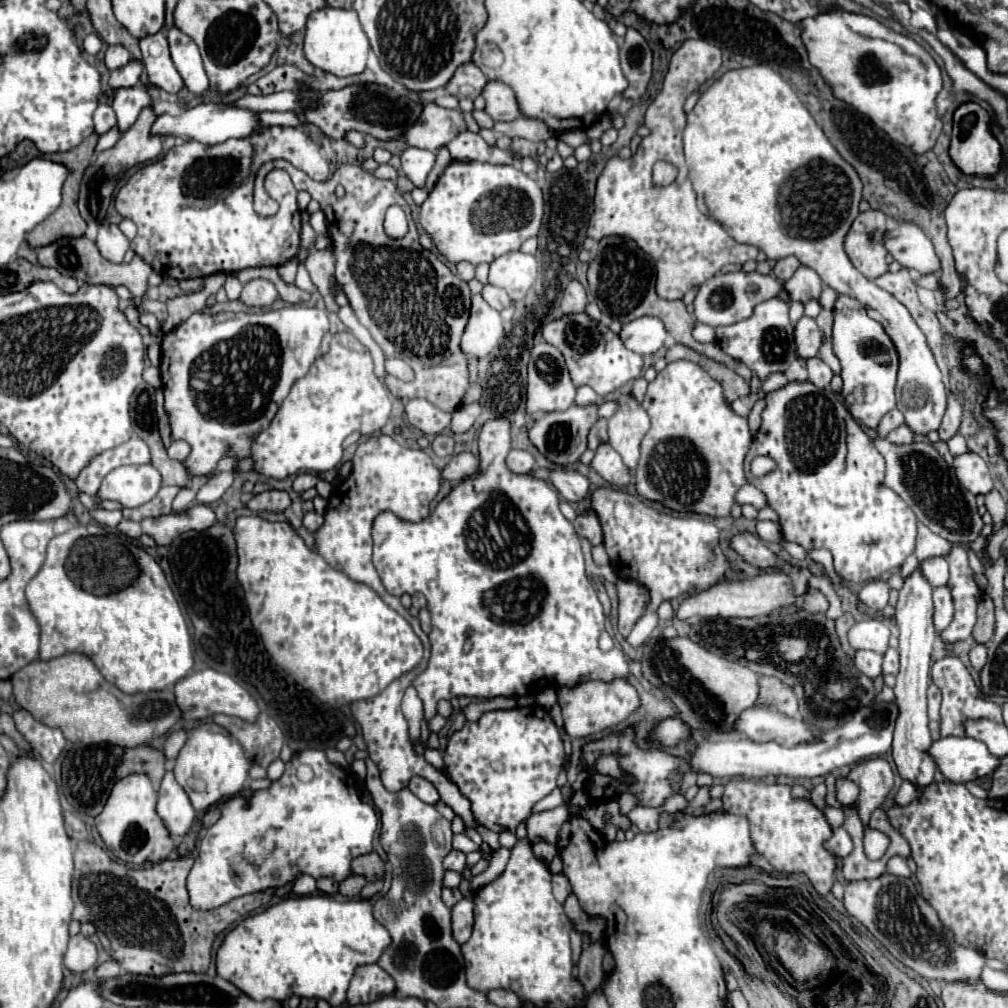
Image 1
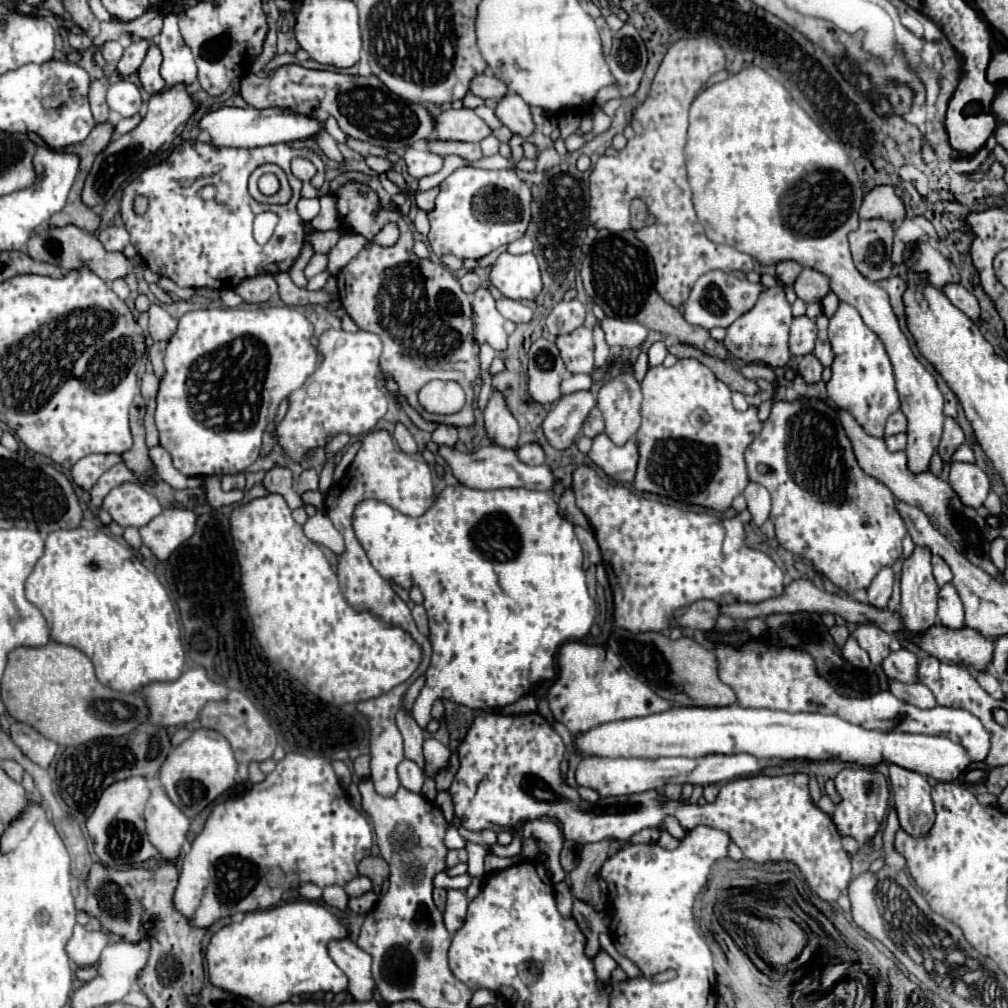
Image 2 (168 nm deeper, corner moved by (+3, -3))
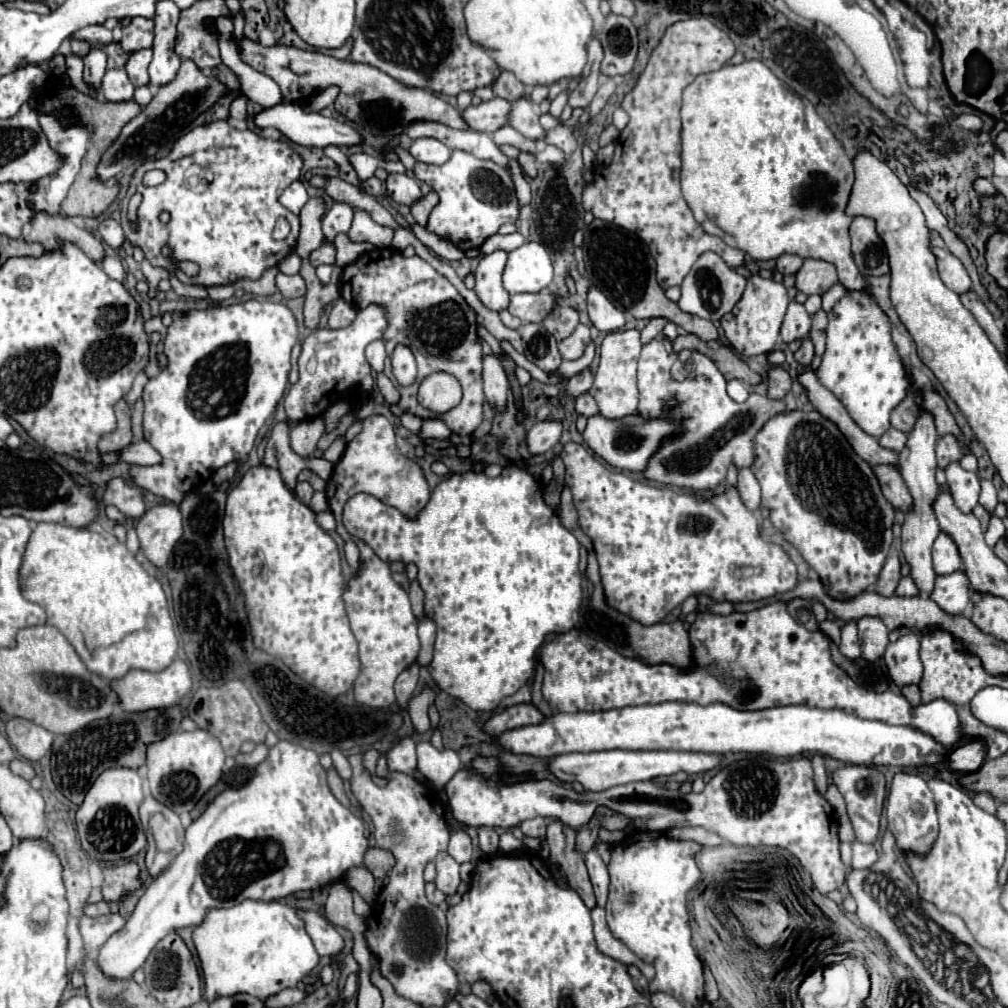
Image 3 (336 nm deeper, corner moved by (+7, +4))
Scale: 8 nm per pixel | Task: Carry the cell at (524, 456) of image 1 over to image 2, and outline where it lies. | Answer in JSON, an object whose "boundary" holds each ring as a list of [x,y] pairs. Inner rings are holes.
{"boundary":[[[525,444],[525,446],[517,448],[517,458],[523,464],[543,464],[545,454],[543,454],[541,446],[537,446],[537,444]]]}

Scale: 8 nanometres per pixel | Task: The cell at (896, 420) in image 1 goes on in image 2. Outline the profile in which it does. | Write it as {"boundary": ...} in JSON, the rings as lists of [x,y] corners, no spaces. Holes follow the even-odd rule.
{"boundary":[[[895,412],[895,414],[891,414],[889,420],[887,420],[887,424],[885,424],[885,434],[883,434],[883,436],[889,438],[889,436],[893,436],[893,434],[905,432],[905,428],[907,428],[907,420],[905,420],[903,412]]]}

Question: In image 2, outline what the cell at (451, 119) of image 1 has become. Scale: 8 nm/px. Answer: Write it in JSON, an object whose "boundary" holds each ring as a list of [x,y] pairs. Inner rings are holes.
{"boundary":[[[467,108],[461,110],[445,110],[439,116],[435,116],[435,140],[441,142],[481,142],[485,136],[491,134],[491,128],[473,112]]]}

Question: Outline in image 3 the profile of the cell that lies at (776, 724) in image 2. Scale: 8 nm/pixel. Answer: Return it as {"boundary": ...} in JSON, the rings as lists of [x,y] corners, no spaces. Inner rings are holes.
{"boundary":[[[659,703],[659,705],[641,705],[641,707],[625,707],[611,709],[599,713],[553,713],[545,717],[539,725],[525,725],[517,729],[509,729],[501,733],[497,745],[503,751],[511,751],[515,755],[531,755],[531,757],[555,757],[571,751],[601,751],[601,749],[677,749],[677,751],[701,751],[701,753],[771,753],[777,757],[795,757],[801,753],[821,753],[835,757],[843,763],[851,765],[895,765],[895,767],[921,767],[939,763],[945,757],[945,747],[927,733],[913,727],[893,727],[881,721],[867,721],[857,715],[849,715],[841,709],[811,709],[803,705],[787,705],[773,707],[763,711],[737,711],[729,709],[729,705],[713,703],[713,705],[697,705],[697,703]]]}

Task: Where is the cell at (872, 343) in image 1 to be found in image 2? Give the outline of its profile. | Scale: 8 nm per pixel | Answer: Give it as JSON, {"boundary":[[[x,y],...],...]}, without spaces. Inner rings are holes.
{"boundary":[[[847,302],[839,304],[835,316],[829,322],[829,342],[835,354],[831,364],[833,376],[827,382],[829,398],[837,404],[837,408],[847,410],[861,424],[861,428],[865,428],[865,432],[881,438],[887,418],[899,410],[893,368],[885,346],[881,344],[879,336],[865,326],[859,312]]]}

